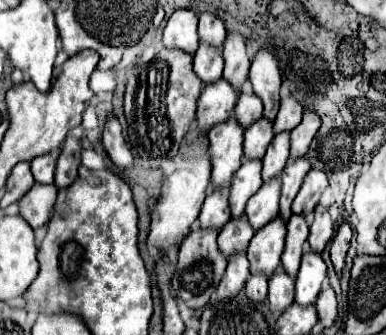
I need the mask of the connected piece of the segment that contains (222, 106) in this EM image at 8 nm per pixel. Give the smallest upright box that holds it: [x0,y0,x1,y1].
[192,79,238,137]

